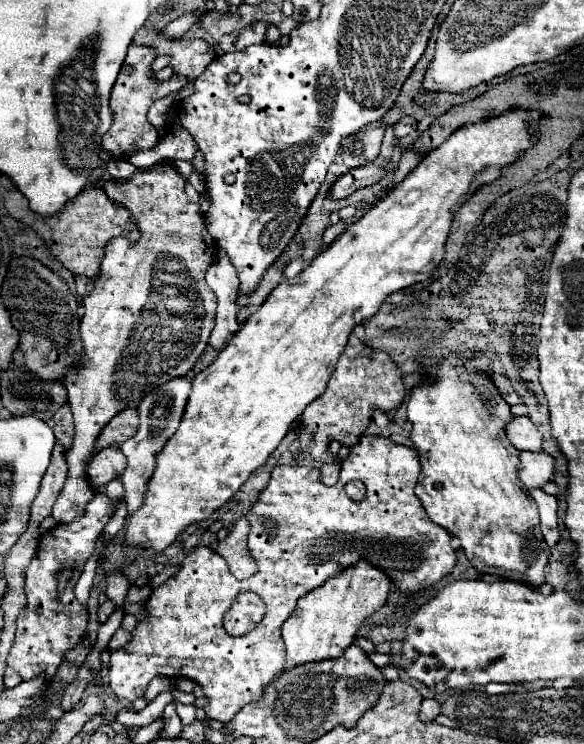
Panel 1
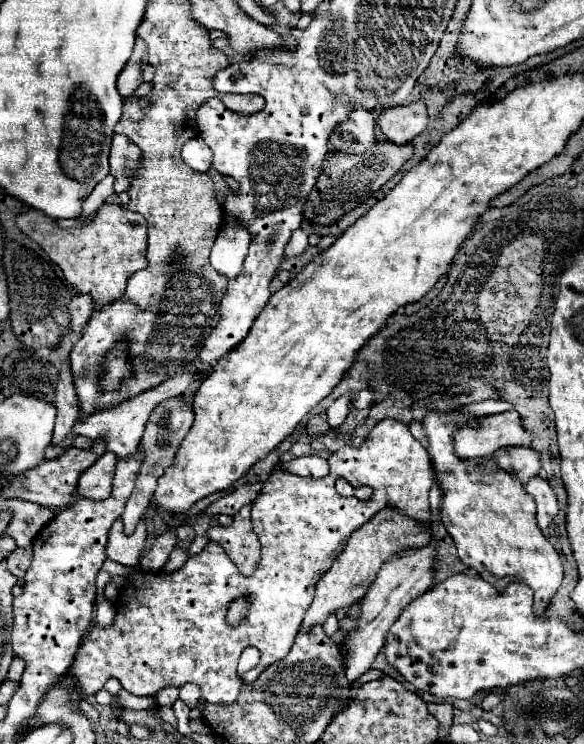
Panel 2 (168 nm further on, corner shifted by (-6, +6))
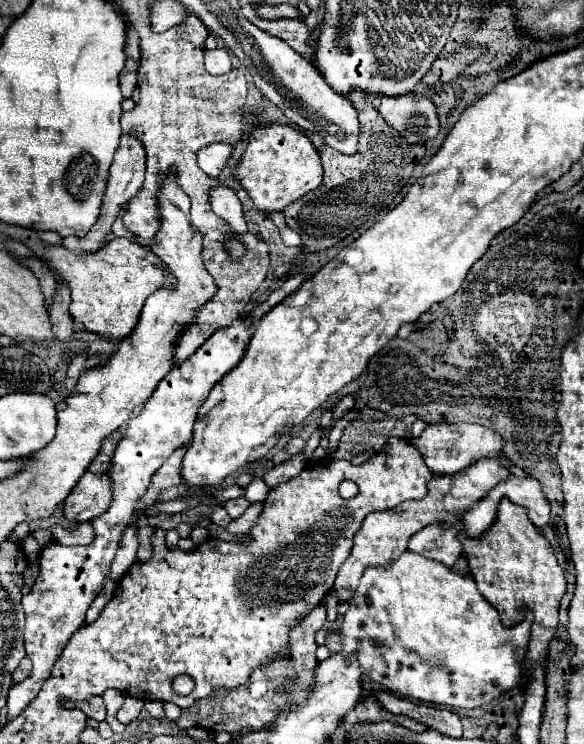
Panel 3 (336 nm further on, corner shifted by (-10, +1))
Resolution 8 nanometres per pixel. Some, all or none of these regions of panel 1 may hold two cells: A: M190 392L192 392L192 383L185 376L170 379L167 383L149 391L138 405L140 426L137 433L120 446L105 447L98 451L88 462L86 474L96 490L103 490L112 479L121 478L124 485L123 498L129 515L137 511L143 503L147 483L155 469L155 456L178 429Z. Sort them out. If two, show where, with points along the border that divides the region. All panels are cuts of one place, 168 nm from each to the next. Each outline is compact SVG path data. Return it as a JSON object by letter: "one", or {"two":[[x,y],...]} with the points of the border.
{"A":{"two":[[119,446],[118,448],[126,460],[121,477]]}}

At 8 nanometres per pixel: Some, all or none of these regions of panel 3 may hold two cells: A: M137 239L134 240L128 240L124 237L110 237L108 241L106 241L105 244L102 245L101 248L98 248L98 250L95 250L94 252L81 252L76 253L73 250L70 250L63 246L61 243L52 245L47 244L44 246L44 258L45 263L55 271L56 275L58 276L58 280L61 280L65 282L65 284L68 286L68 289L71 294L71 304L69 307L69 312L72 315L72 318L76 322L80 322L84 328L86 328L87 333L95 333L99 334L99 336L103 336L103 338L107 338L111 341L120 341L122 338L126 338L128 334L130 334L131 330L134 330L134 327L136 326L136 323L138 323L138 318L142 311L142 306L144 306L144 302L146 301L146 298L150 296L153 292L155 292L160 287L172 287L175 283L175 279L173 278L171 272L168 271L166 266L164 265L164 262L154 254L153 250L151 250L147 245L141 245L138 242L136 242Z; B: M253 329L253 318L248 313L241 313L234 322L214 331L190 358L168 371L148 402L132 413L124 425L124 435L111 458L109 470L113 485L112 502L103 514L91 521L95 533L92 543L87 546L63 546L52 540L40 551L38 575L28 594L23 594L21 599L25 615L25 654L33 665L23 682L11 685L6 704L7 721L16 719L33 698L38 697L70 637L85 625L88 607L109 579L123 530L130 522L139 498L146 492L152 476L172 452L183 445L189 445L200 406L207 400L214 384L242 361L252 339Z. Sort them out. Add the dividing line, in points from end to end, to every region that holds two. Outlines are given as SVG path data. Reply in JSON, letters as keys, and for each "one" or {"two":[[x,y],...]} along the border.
{"A":"one","B":"one"}

